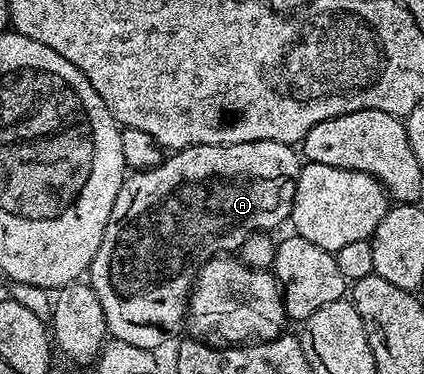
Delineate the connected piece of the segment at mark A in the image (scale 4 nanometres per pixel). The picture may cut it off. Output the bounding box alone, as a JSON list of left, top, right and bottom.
[88,140,304,351]

